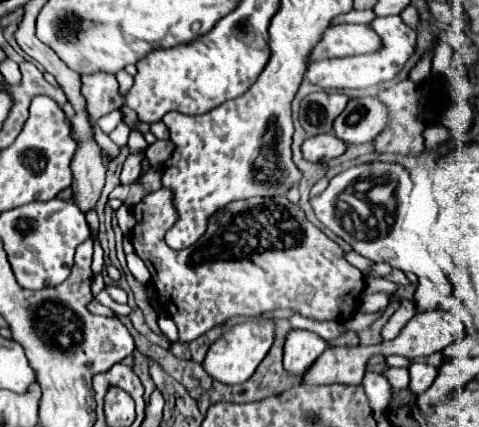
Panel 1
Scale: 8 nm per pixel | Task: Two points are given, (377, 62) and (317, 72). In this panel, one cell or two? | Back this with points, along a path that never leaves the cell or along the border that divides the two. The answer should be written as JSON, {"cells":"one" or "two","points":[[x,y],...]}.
{"cells":"one","points":[[347,70]]}

